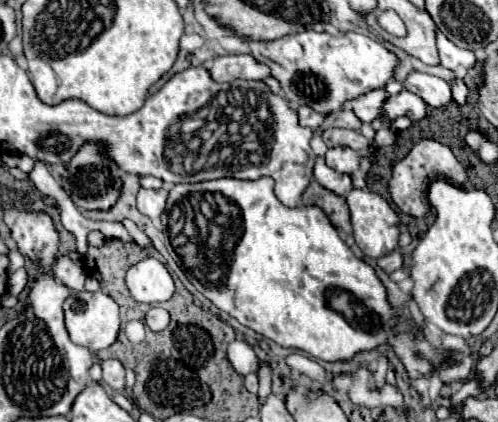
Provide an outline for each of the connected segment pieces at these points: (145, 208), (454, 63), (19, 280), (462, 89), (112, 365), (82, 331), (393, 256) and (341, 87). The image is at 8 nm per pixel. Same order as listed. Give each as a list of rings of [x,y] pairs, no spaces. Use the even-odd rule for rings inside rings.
[[[139,188],[139,192],[137,192],[137,210],[149,218],[161,216],[161,212],[165,210],[165,202],[167,202],[165,188],[159,188],[159,190]]]
[[[441,32],[437,34],[437,48],[441,50],[441,64],[455,72],[465,72],[475,66],[475,54],[449,42]]]
[[[20,268],[9,276],[9,293],[18,296],[26,287],[29,276],[24,268]]]
[[[455,80],[451,84],[453,88],[453,100],[459,104],[459,106],[465,106],[465,100],[467,100],[467,86],[463,84],[463,80]]]
[[[115,358],[101,360],[101,368],[103,368],[103,382],[107,386],[111,386],[113,390],[125,388],[125,368],[119,360],[115,360]]]
[[[81,290],[65,300],[63,310],[65,310],[65,326],[69,332],[69,338],[75,344],[89,348],[91,352],[99,352],[103,348],[109,348],[115,342],[121,320],[119,320],[119,306],[111,296],[103,292]]]
[[[393,250],[393,252],[389,252],[387,256],[381,256],[379,260],[377,260],[377,264],[385,270],[385,272],[393,272],[393,270],[397,270],[397,268],[401,268],[403,266],[403,256],[397,252],[397,250]]]
[[[307,30],[277,40],[241,40],[251,48],[251,54],[259,62],[271,68],[271,76],[281,82],[283,96],[293,108],[307,104],[321,114],[341,110],[347,100],[361,96],[363,92],[385,88],[399,66],[399,58],[391,50],[359,32],[331,36],[327,32]]]

